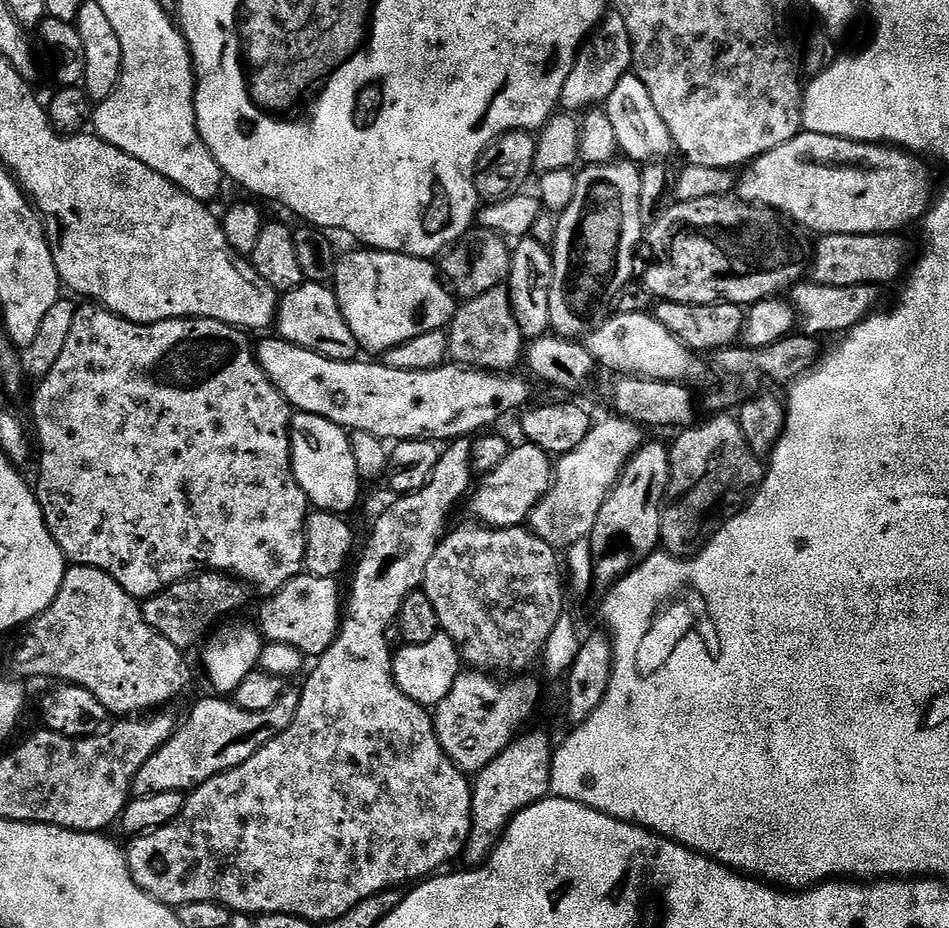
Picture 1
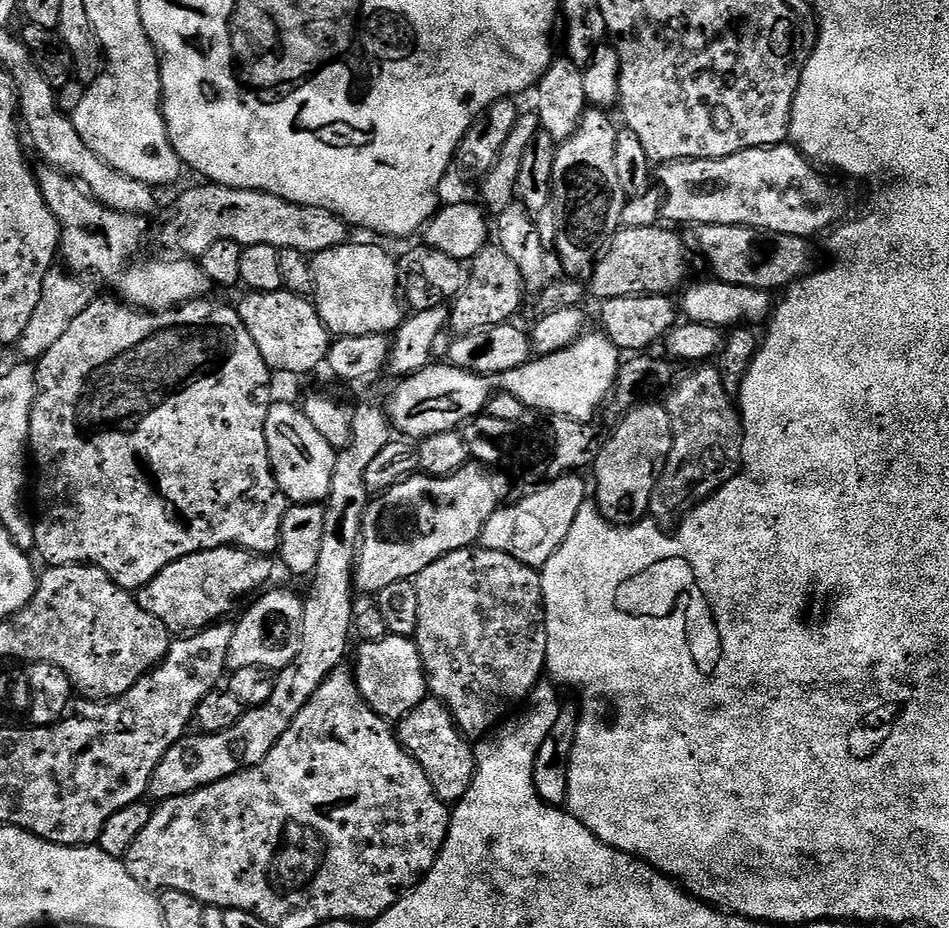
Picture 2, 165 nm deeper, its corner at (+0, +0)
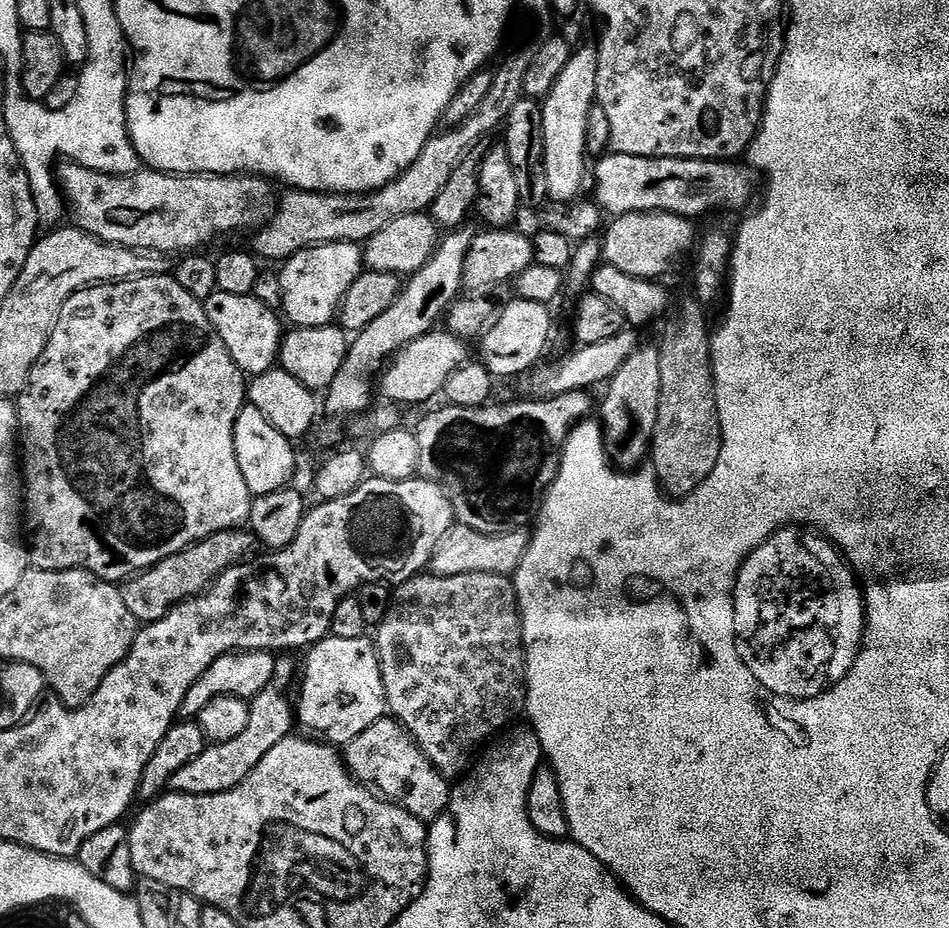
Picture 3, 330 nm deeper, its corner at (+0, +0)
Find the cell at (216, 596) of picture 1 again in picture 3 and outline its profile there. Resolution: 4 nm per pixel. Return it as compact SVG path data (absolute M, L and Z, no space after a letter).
M231 528L205 540L199 540L186 550L158 562L153 568L147 568L145 572L138 572L123 581L119 585L122 602L126 602L130 614L134 614L136 621L153 624L172 608L178 607L182 601L204 595L208 587L225 570L251 557L257 551L255 548L258 548L256 537L244 528Z

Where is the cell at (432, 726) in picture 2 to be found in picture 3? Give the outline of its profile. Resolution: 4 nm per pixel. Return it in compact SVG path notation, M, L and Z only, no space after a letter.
M385 718L362 730L343 749L342 759L352 777L371 786L383 799L399 804L414 818L431 822L448 808L449 781L426 759L411 734L397 720Z

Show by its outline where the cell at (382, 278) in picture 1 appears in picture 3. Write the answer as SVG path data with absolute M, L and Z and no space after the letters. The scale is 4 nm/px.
M320 244L316 248L307 248L302 250L298 254L294 254L286 261L283 261L282 267L284 268L280 272L280 300L284 303L283 315L286 317L288 315L289 325L295 326L297 328L321 328L327 324L332 324L333 321L337 319L340 303L344 301L346 296L346 290L350 290L350 286L354 286L354 282L360 277L362 271L362 265L364 264L364 254L359 244Z

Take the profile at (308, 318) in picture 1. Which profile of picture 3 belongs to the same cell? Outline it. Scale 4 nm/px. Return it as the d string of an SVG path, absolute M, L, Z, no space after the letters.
M217 290L210 299L203 301L206 314L218 334L218 338L222 338L222 342L226 342L226 350L230 354L230 358L234 358L236 365L249 377L260 376L263 372L269 372L271 368L277 367L280 359L282 339L282 329L280 330L281 317L278 315L278 312L278 317L276 317L275 310L267 308L258 297L259 295L256 294L239 296L238 294L226 294Z

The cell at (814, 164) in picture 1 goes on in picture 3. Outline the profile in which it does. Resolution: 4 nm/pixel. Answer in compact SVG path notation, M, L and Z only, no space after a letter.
M607 154L596 164L594 200L613 217L627 212L673 212L697 218L715 208L744 208L752 200L752 180L736 162L689 160L679 156L631 156Z

